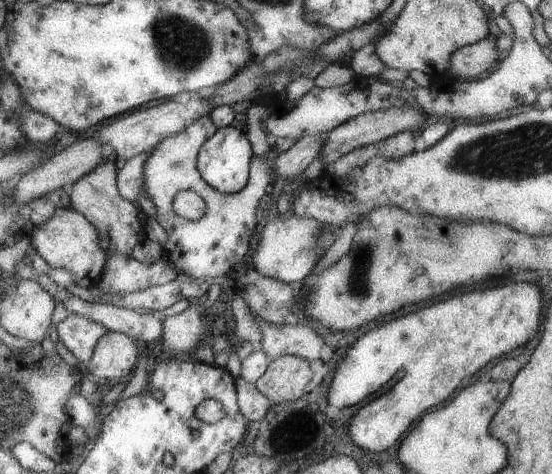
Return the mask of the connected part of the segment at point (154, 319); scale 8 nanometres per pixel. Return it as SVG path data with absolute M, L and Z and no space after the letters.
M67 293L61 301L72 314L85 316L89 320L103 325L107 331L120 332L139 344L140 347L149 341L154 341L162 333L161 321L166 316L184 311L189 305L188 300L183 298L164 310L154 313L139 314L128 308L102 304L91 304L76 296Z

